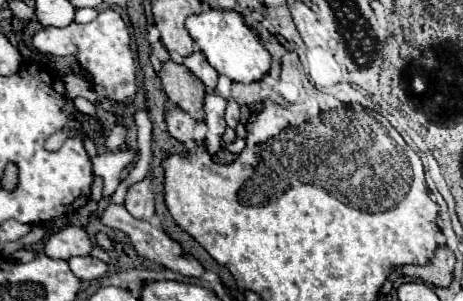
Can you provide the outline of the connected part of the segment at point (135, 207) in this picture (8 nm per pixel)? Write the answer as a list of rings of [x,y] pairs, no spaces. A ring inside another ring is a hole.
[[[146,176],[146,180],[136,182],[134,186],[128,188],[124,206],[132,216],[152,220],[152,216],[154,216],[154,194],[152,194],[150,186],[152,186],[152,180],[150,180],[150,176]]]

